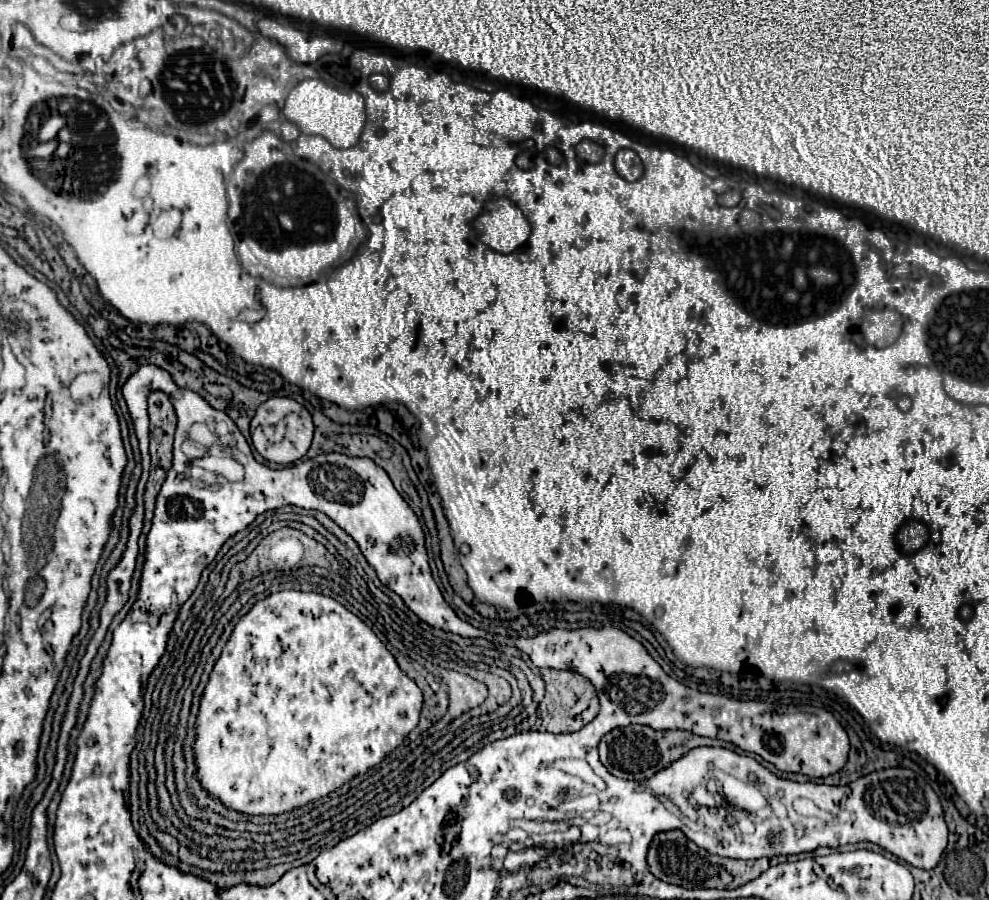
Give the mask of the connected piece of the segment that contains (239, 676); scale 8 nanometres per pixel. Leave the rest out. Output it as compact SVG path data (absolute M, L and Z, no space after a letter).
M297 590L277 592L257 602L249 610L249 614L245 614L237 622L229 642L225 644L221 652L221 658L213 666L213 672L209 676L209 682L201 698L199 716L197 716L197 742L195 742L197 778L213 796L217 796L223 804L227 804L233 810L239 810L245 814L289 812L315 798L327 796L329 792L337 790L347 780L351 780L353 776L363 774L371 766L379 764L385 758L385 754L395 750L405 740L405 736L417 726L421 704L423 704L423 696L417 684L399 670L395 658L387 652L387 648L375 636L375 632L363 620L359 620L353 612L349 612L343 604L315 592L297 592Z

